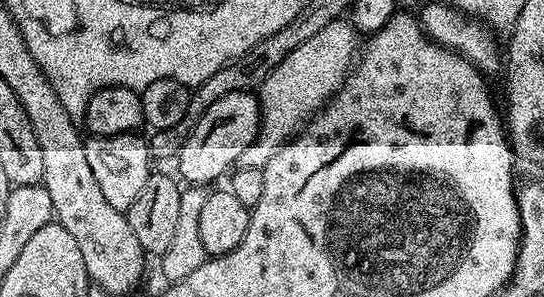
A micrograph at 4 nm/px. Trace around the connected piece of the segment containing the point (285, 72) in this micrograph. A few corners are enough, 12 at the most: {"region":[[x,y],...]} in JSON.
{"region":[[344,20],[282,59],[259,87],[263,167],[350,74],[358,32]]}

